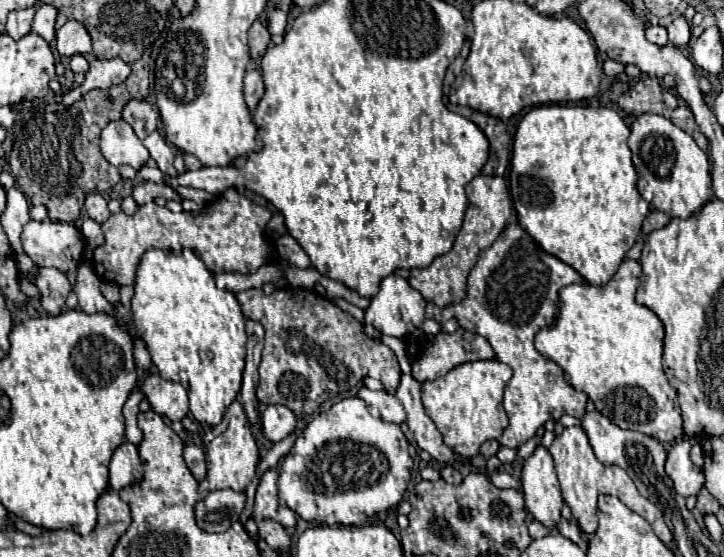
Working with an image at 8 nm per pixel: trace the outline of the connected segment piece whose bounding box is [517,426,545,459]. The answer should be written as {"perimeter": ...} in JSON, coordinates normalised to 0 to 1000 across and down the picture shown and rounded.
{"perimeter":[[[751,765],[746,767],[743,774],[740,776],[740,781],[731,788],[727,795],[724,795],[721,801],[715,804],[715,819],[718,819],[722,824],[729,822],[738,810],[738,806],[746,799],[749,783],[753,776]]]}

